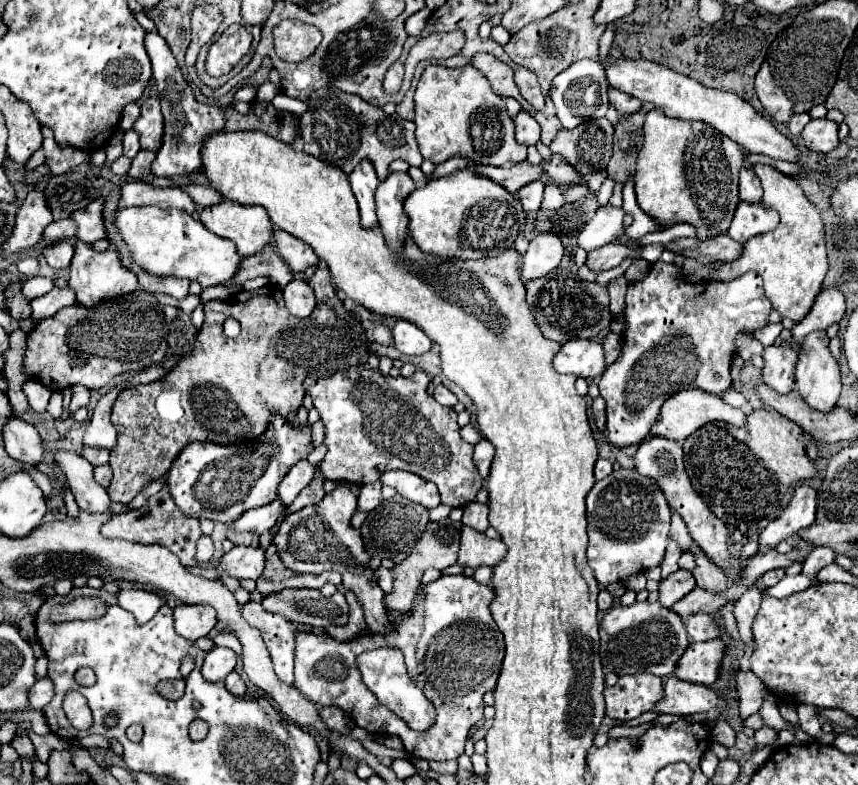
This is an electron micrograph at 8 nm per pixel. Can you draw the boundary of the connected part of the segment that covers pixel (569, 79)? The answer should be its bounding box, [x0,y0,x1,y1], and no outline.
[549,59,609,129]

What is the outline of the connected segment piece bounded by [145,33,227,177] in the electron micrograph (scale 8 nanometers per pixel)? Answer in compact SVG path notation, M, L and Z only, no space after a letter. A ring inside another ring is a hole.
M147 33L145 47L147 47L149 59L153 65L153 79L159 89L161 113L165 119L163 145L157 151L157 157L151 165L151 173L155 177L185 177L185 175L199 171L199 167L201 167L199 151L201 151L201 143L203 143L205 135L209 135L213 131L221 131L225 127L225 119L227 119L225 109L219 105L201 105L195 99L189 83L183 79L179 65L161 35Z

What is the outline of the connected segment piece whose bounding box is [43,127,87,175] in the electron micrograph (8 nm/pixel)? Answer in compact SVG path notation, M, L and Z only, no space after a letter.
M43 127L43 151L45 151L45 163L49 165L53 175L61 175L81 163L87 161L87 153L79 149L61 149L55 139L53 131L49 127Z

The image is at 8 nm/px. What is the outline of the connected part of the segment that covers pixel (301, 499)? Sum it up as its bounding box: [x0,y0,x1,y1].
[289,473,323,511]

